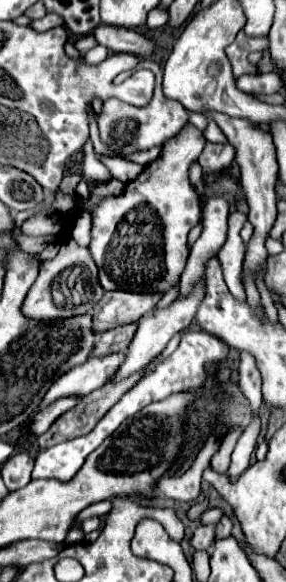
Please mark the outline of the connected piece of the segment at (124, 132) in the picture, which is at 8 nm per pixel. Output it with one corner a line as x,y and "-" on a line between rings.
151,58
141,59
137,65
138,69
148,69
155,71
155,95
145,107
133,107
129,103
123,103
119,99
107,99
103,101
101,113
99,113
99,135
101,141
113,149
115,153
129,155
141,149
151,149
151,147
161,147
171,135
177,135
183,125
189,119
187,109
183,109
179,103
165,99
163,95
163,68

